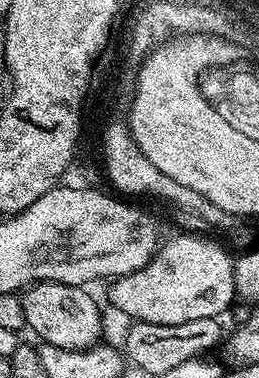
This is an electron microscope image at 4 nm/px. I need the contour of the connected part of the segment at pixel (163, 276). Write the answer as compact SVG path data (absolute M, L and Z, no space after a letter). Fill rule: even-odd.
M173 236L139 270L118 276L109 288L109 300L133 322L175 326L195 318L220 317L235 304L234 257L205 236Z

